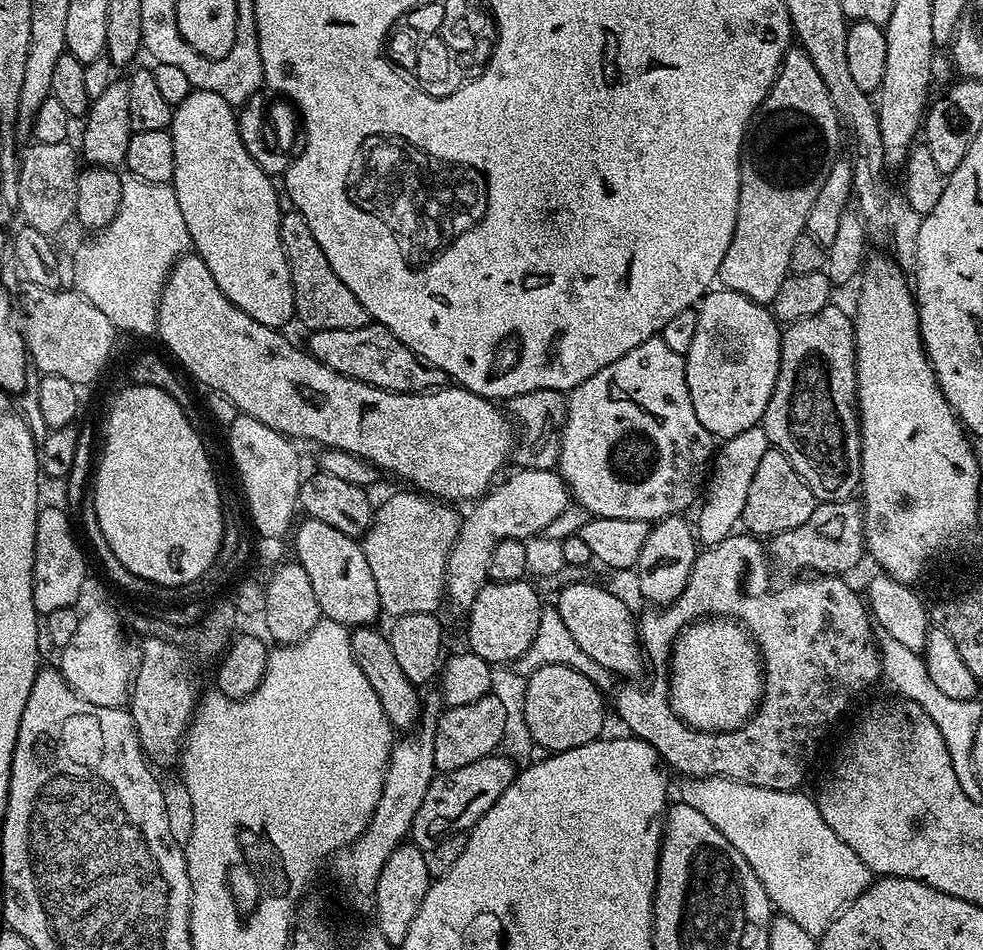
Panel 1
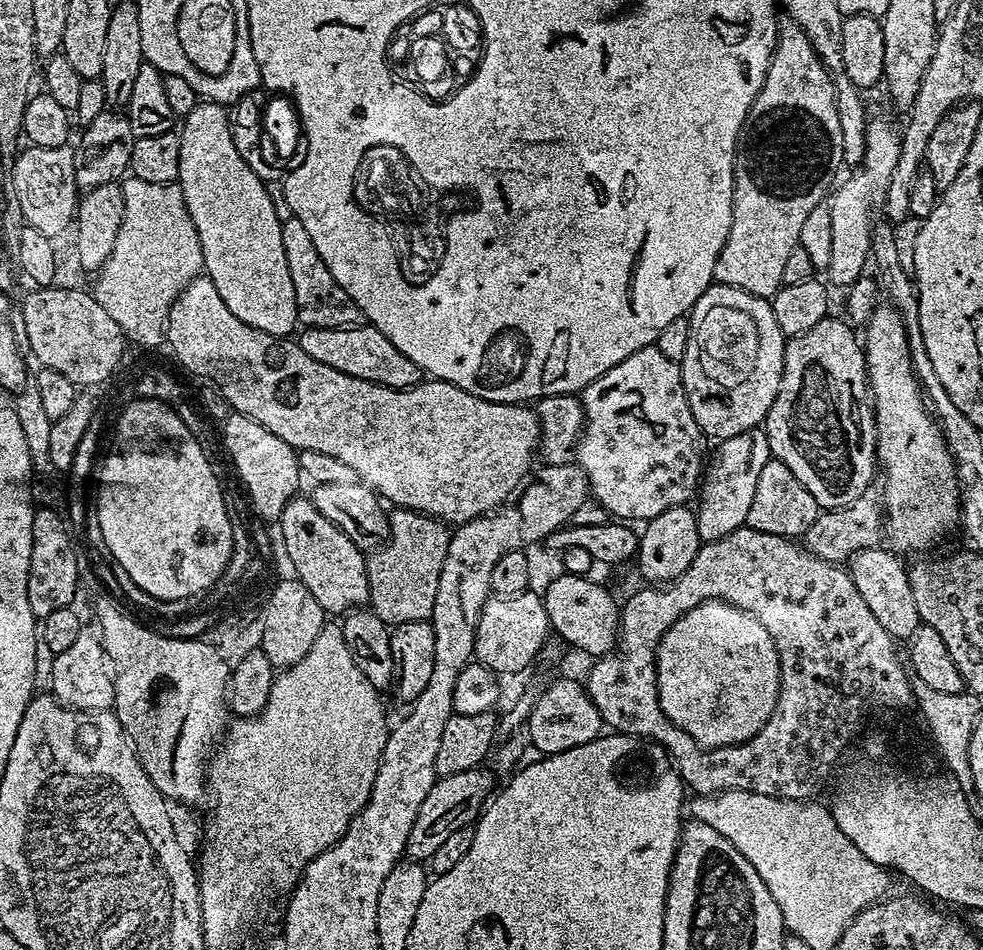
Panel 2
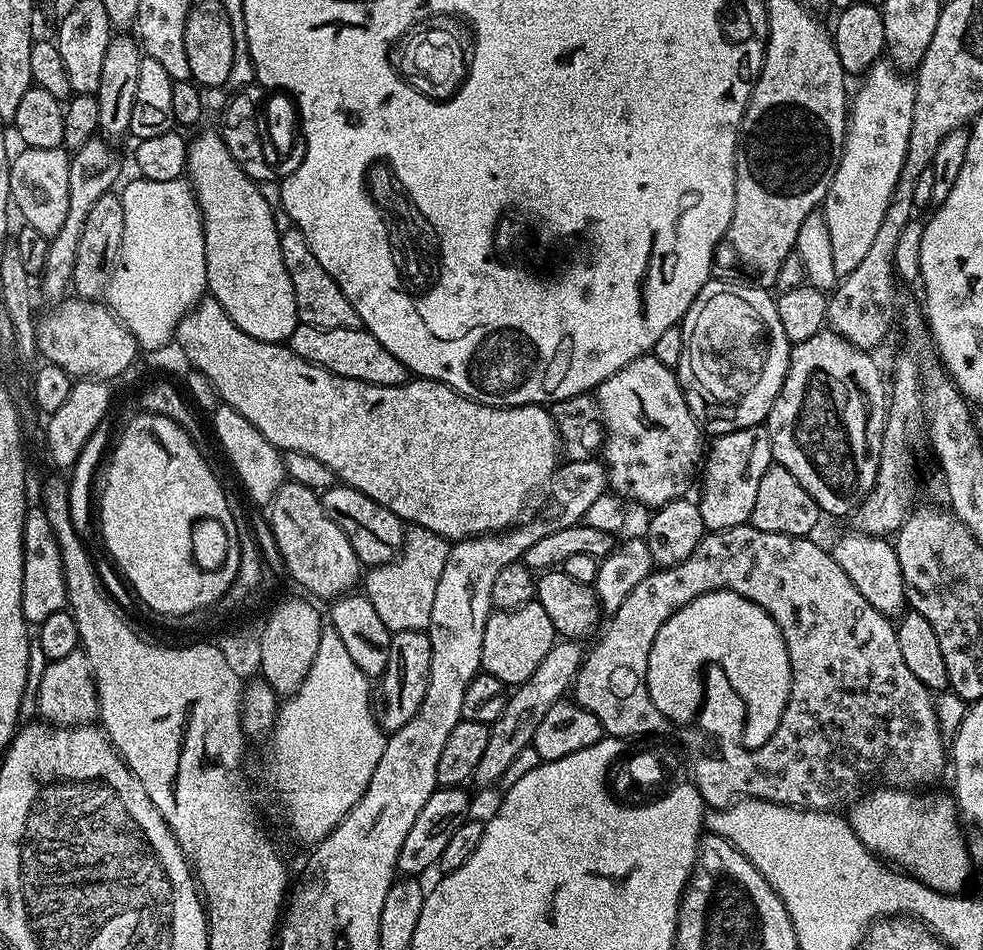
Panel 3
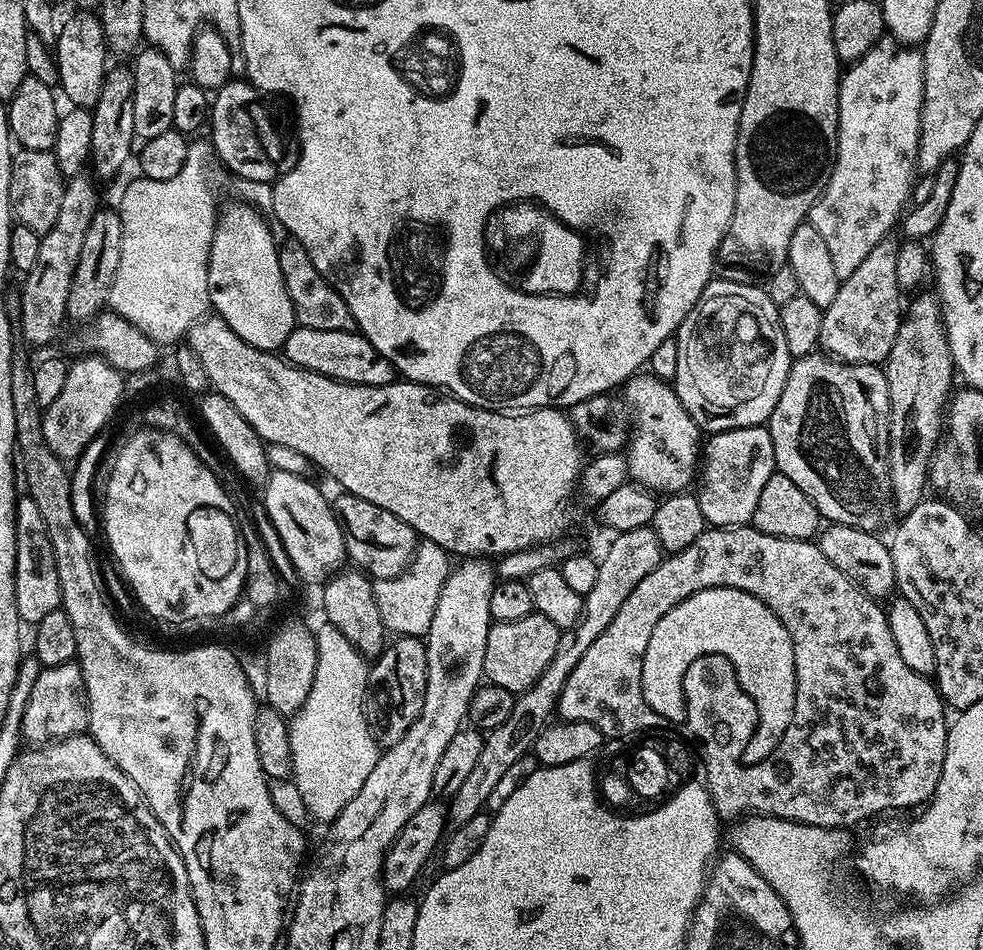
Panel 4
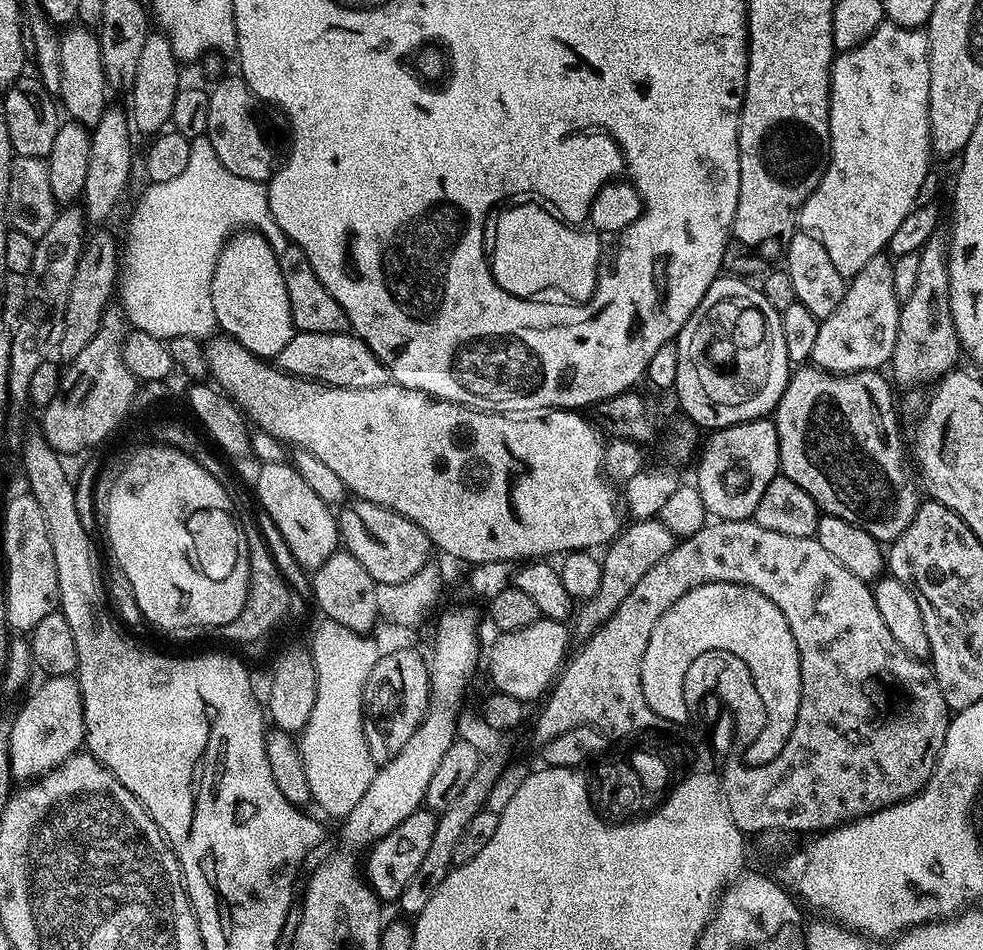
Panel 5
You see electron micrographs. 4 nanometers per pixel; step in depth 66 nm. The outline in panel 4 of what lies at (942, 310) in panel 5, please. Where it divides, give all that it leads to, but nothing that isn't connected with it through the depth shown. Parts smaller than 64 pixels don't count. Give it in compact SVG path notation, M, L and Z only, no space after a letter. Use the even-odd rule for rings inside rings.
M920 290L915 293L916 296L912 301L907 301L906 307L903 309L902 315L900 317L900 325L898 326L898 334L894 338L894 346L890 346L890 354L888 359L884 361L882 367L884 370L884 377L886 378L886 386L888 387L888 414L886 417L887 420L887 430L888 430L888 454L890 457L890 471L892 473L892 490L894 493L894 508L897 508L897 513L903 514L914 510L914 506L918 506L920 501L925 499L926 492L924 492L924 487L927 489L929 487L930 481L928 478L928 467L932 461L932 455L936 452L936 445L940 442L942 438L942 427L946 422L946 405L950 400L950 393L953 391L952 388L952 376L957 375L956 363L954 358L950 354L950 342L948 341L948 335L944 329L944 315L940 309L940 298L936 295L935 291Z

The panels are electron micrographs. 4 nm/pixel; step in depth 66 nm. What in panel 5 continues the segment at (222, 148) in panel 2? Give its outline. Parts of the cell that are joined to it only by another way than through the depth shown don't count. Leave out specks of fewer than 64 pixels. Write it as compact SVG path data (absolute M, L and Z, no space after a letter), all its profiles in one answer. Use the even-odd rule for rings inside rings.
M241 230L229 236L214 266L212 305L219 331L225 337L237 340L242 347L256 356L275 358L282 350L282 346L290 342L294 331L290 298L286 294L286 282L282 282L279 255L272 249L266 237L255 230Z

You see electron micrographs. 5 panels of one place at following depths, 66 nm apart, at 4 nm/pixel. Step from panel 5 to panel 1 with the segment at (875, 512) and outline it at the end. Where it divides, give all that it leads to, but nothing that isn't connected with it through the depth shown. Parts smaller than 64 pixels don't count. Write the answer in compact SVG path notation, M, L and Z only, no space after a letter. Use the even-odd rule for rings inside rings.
M828 303L822 310L818 310L818 314L810 314L810 318L796 320L783 329L780 338L780 369L774 394L764 411L762 427L768 435L769 445L786 454L786 458L790 458L790 466L798 470L798 474L804 479L806 486L810 486L817 501L846 500L857 495L860 486L860 417L856 406L856 329L853 317L849 313L847 316L842 309L835 308L835 303Z

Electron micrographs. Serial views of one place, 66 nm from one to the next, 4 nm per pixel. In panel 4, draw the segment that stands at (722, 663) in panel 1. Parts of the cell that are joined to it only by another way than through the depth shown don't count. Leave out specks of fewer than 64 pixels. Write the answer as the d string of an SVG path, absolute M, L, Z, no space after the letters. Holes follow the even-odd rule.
M707 588L701 592L696 592L692 596L686 597L682 602L678 602L678 606L674 606L674 610L670 610L666 614L662 614L662 618L654 626L654 634L650 634L650 642L646 646L646 654L642 658L642 694L646 698L646 702L654 702L654 688L652 684L658 684L658 664L660 664L660 654L666 654L666 650L678 652L674 656L674 662L684 662L684 656L696 656L696 652L728 652L728 656L732 656L732 660L736 660L736 668L740 668L741 679L744 687L756 693L756 676L760 676L760 709L763 713L763 719L760 723L760 744L764 744L764 756L768 756L774 750L774 746L778 746L778 742L782 738L782 734L786 734L786 726L790 726L790 718L794 714L794 698L796 697L796 671L794 670L794 642L790 642L790 634L786 630L786 626L782 626L782 622L761 602L758 598L754 598L754 594L746 594L737 588Z

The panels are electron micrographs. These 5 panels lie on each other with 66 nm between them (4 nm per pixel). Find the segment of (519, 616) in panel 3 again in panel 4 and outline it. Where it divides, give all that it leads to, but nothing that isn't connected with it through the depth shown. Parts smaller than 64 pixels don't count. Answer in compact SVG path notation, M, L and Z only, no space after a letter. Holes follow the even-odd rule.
M535 610L526 618L518 618L518 622L495 621L486 638L484 680L502 686L513 694L519 694L534 686L534 682L542 678L542 670L550 666L554 650L558 650L561 631L561 628L554 626L554 622L550 622L550 618Z

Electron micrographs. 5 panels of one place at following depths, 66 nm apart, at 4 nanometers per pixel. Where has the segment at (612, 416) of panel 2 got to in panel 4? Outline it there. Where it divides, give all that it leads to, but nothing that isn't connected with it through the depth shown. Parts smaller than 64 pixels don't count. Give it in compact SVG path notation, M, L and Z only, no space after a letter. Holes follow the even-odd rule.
M637 374L623 385L622 399L630 413L631 432L626 445L629 477L657 494L685 491L698 472L702 430L682 406L675 387L657 376Z

